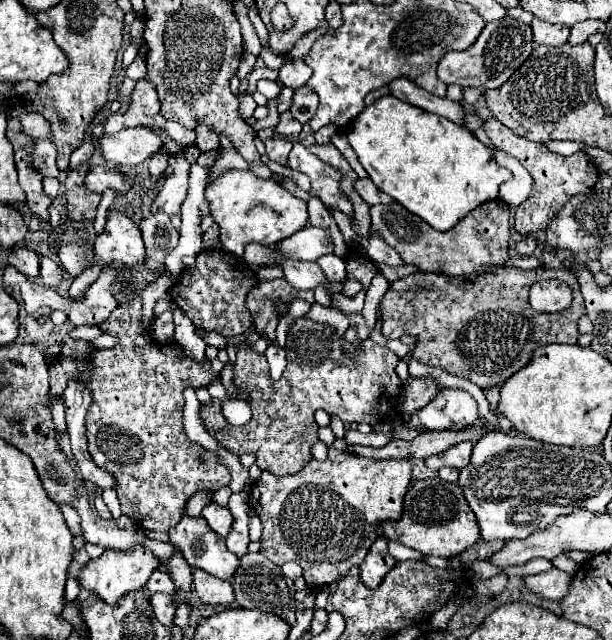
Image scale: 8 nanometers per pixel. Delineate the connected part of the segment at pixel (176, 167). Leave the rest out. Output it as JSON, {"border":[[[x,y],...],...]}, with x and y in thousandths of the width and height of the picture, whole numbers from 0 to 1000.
{"border":[[[322,225],[302,228],[292,238],[279,241],[273,247],[273,256],[279,259],[279,272],[273,275],[270,288],[260,297],[260,306],[250,313],[247,331],[270,331],[276,338],[292,334],[292,325],[299,313],[306,309],[306,288],[309,288],[309,263],[322,253],[322,247],[332,238],[322,231]]]}

